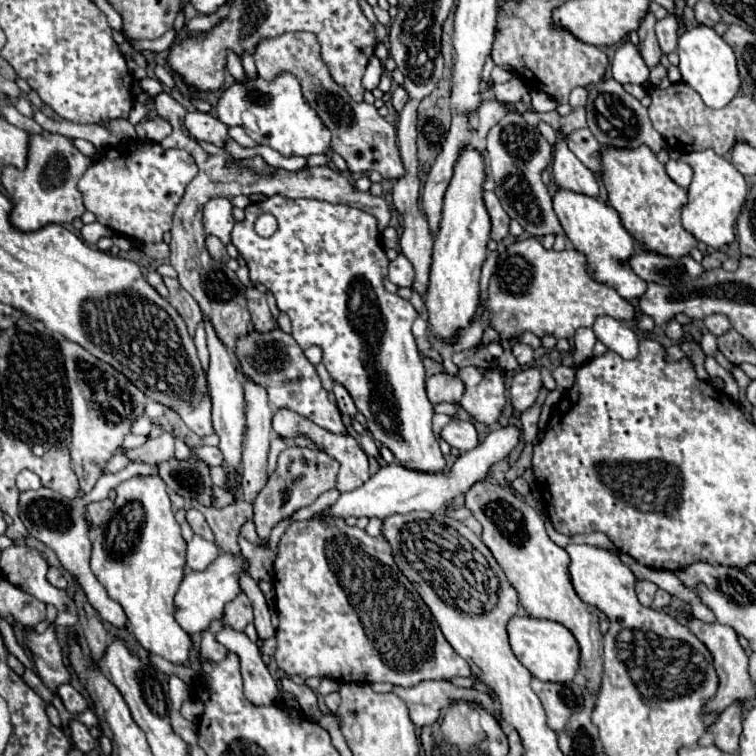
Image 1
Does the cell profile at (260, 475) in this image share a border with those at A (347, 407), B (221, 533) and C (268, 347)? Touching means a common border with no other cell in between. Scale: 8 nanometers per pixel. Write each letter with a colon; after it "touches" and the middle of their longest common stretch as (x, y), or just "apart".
A: apart
B: touches (245, 501)
C: touches (262, 386)

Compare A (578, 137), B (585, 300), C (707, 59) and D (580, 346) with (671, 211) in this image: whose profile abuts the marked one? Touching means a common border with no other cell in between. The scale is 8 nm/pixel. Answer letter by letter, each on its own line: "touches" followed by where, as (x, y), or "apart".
A: touches (600, 160)
B: apart
C: apart
D: apart

